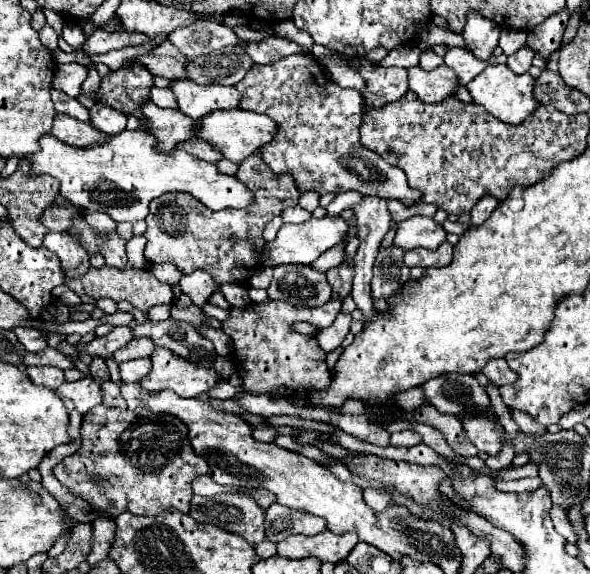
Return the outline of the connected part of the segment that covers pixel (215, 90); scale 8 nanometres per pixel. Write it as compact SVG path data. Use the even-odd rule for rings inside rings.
M187 79L171 81L169 89L177 97L177 107L191 119L203 117L203 113L215 109L235 109L239 107L239 93L235 87L223 85L195 85Z

